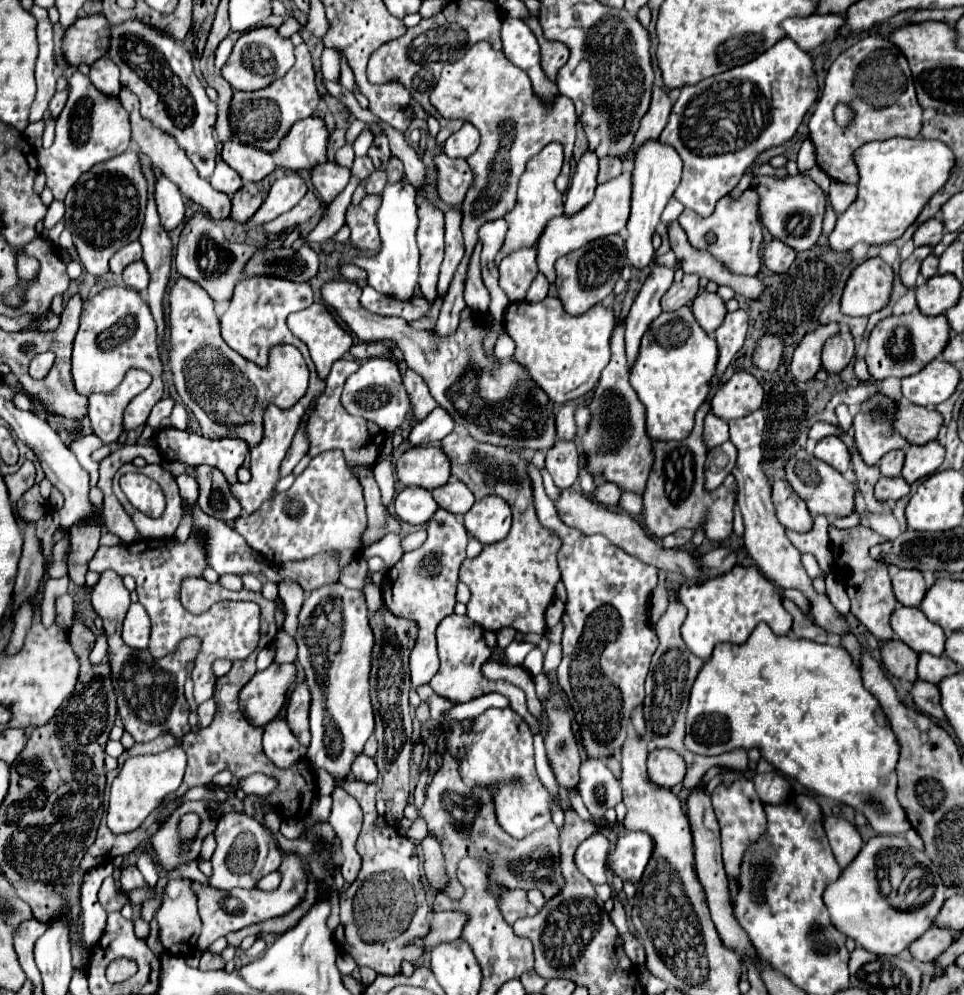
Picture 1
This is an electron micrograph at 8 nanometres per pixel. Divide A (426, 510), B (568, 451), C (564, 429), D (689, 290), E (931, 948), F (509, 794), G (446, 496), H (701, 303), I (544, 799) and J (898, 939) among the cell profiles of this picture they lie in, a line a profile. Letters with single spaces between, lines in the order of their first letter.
A
B
C
D
E
F I
G
H
J

